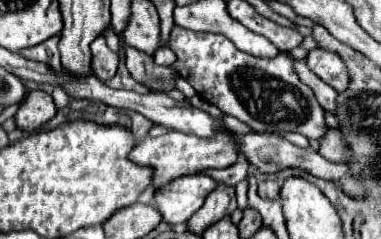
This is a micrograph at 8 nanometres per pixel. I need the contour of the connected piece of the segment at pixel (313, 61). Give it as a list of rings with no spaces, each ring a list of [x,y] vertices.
[[[316,48],[309,52],[306,62],[314,73],[318,73],[318,77],[322,77],[324,83],[336,91],[344,91],[348,87],[348,71],[338,55]]]

